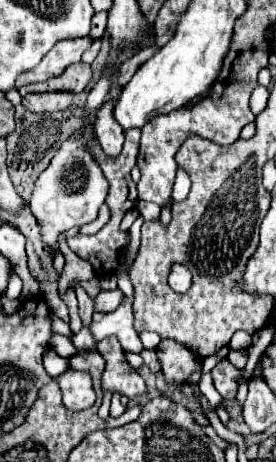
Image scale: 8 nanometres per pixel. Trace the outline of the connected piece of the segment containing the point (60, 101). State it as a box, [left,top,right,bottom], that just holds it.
[22,92,74,112]

